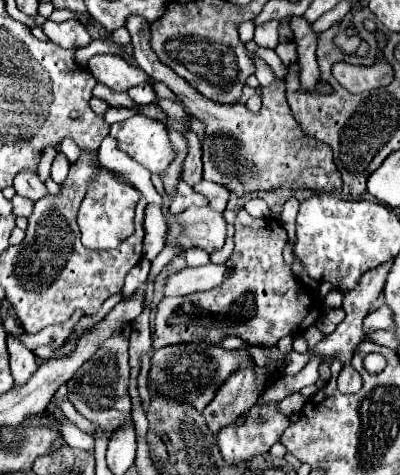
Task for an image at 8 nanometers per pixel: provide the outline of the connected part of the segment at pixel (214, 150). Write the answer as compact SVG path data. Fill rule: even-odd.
M132 17L126 23L132 45L134 61L146 71L154 81L168 85L178 99L188 107L188 113L206 125L206 135L202 141L202 161L204 179L220 183L238 195L248 191L274 191L274 189L314 189L314 191L342 191L340 171L332 161L332 149L326 143L308 139L300 125L294 121L292 111L286 103L284 81L274 79L270 85L262 87L262 111L250 113L242 103L220 105L204 99L194 87L190 87L182 77L178 77L170 67L160 63L152 49L148 47L148 21Z

